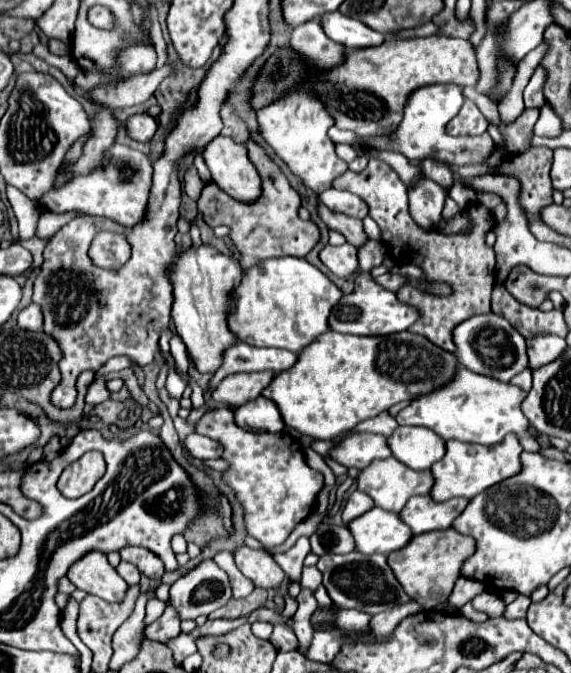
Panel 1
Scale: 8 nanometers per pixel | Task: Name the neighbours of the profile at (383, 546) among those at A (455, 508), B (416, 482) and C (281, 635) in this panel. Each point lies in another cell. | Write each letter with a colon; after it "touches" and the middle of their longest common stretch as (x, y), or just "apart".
A: touches (406, 524)
B: touches (386, 509)
C: apart

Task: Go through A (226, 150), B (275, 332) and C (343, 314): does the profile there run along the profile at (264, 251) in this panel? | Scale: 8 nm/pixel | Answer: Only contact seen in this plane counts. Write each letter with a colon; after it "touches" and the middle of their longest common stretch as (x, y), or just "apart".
A: touches (258, 174)
B: touches (275, 256)
C: apart

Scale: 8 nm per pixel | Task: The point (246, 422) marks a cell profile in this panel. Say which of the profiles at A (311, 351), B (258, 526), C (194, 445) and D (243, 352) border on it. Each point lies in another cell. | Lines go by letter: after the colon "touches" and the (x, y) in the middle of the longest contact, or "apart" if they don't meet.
A: touches (277, 408)
B: touches (253, 430)
C: apart
D: apart

